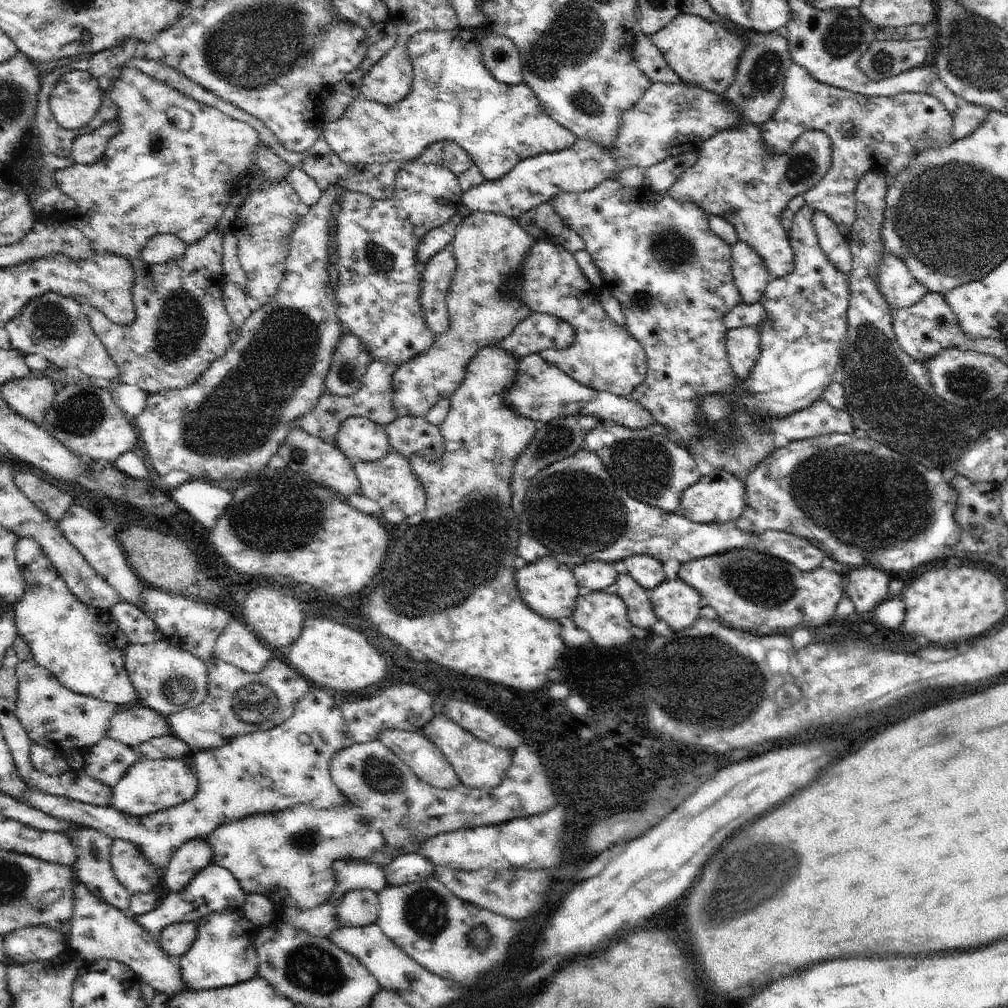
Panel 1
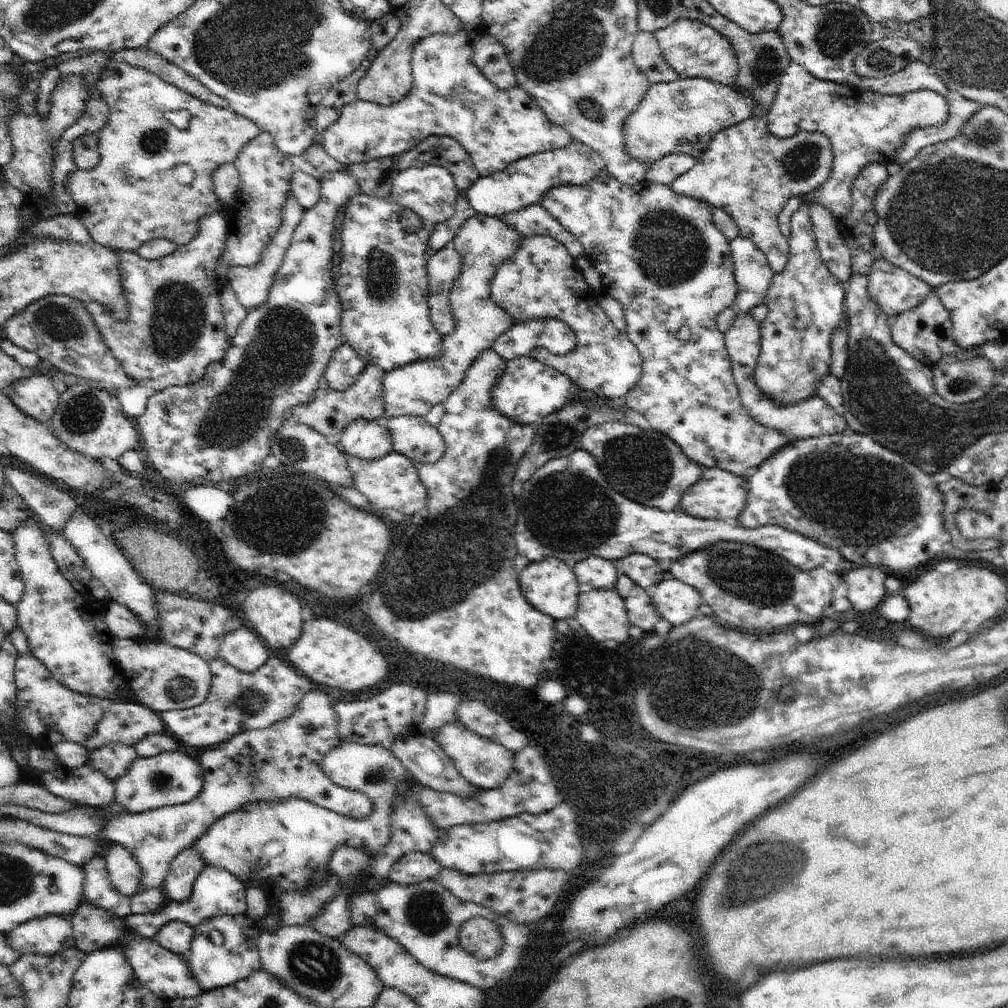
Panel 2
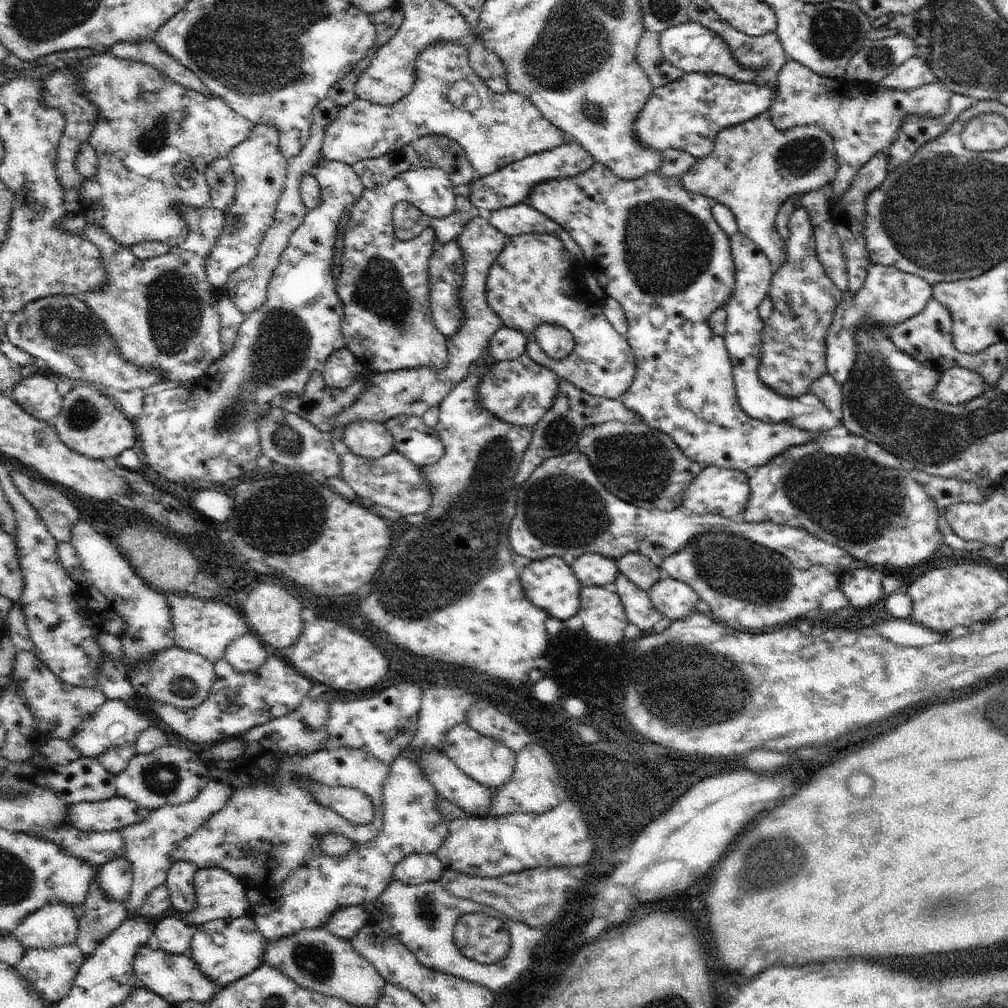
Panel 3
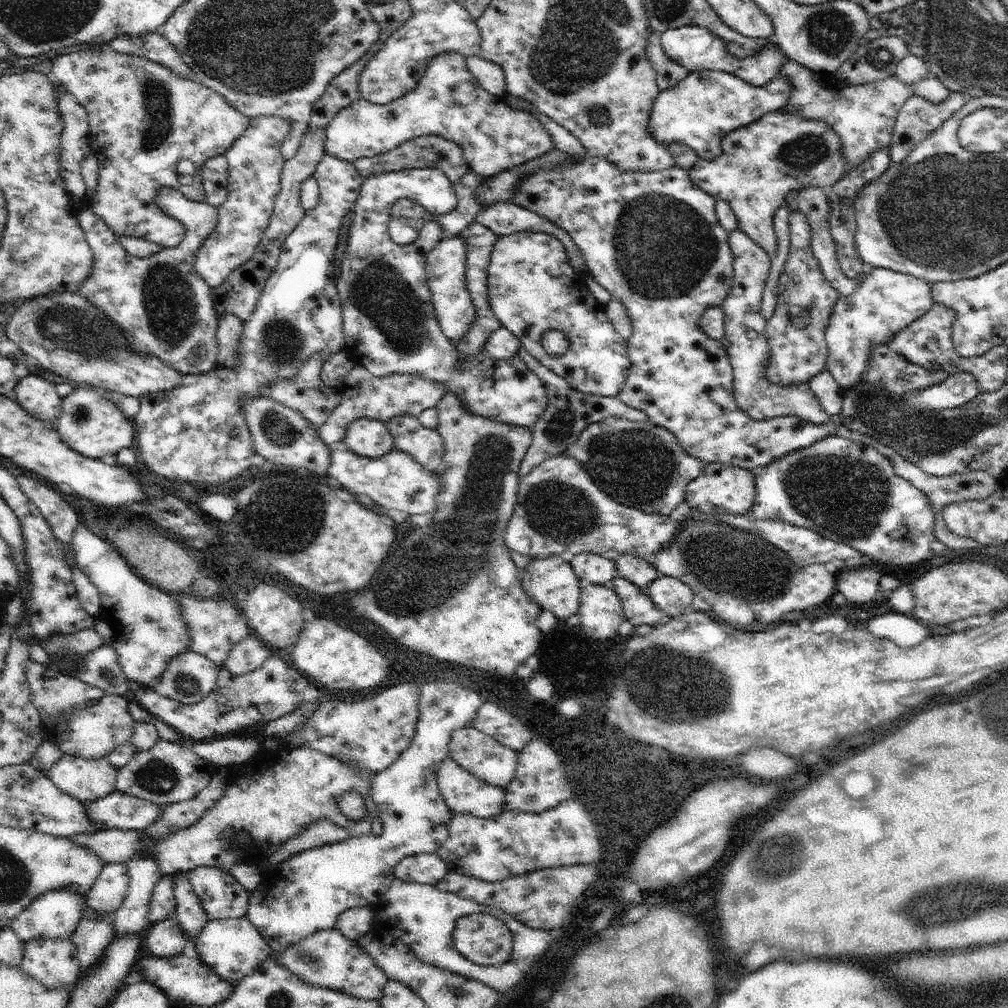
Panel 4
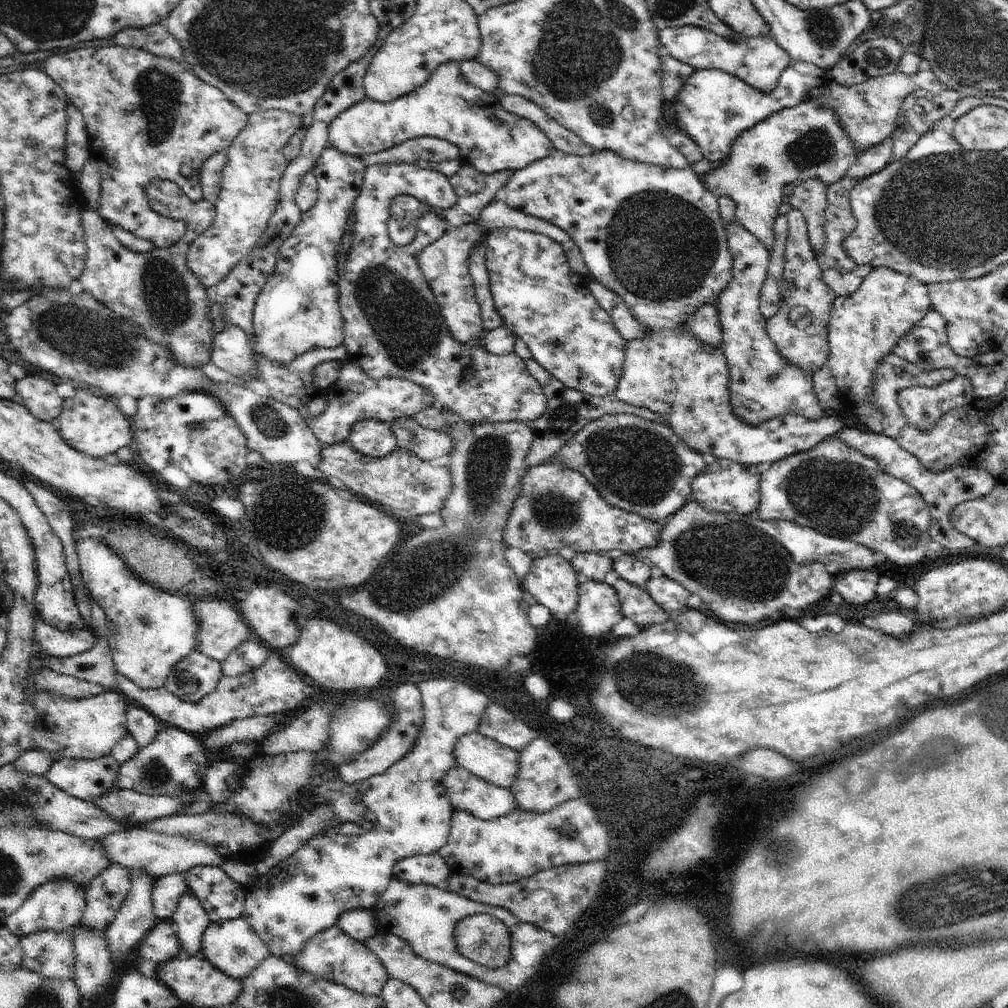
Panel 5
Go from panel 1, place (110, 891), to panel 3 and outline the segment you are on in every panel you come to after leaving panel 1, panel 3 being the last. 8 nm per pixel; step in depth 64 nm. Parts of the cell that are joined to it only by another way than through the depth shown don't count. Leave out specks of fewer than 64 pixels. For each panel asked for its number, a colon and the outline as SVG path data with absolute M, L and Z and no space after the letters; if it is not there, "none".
2: M103 854L93 856L85 868L85 900L111 910L119 918L127 918L133 908L133 898L125 896L109 876L109 858Z
3: M101 868L93 880L93 886L89 890L89 898L85 902L85 912L81 914L81 930L79 930L79 940L77 946L85 950L87 958L93 956L97 948L109 936L129 918L129 904L127 902L117 902L109 898L111 892L103 888L101 882Z

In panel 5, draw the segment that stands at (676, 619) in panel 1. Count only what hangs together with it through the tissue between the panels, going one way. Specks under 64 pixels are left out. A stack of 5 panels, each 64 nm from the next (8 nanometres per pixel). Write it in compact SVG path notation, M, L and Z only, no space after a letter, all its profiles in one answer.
M661 576L661 578L651 578L643 590L651 596L651 600L661 606L663 612L675 612L675 610L685 610L687 602L685 598L691 594L687 588L683 588L679 582L667 578L667 576Z

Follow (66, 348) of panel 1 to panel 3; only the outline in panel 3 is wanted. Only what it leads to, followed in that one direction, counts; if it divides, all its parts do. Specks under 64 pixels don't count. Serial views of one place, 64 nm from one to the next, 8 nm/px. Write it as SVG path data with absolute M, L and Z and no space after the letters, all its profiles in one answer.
M51 296L29 304L25 310L13 316L5 328L5 334L17 348L29 352L33 358L45 360L53 372L73 380L97 384L99 388L133 392L153 388L153 384L161 384L165 380L165 374L161 372L147 372L129 364L103 320L85 302L85 298L79 296Z

